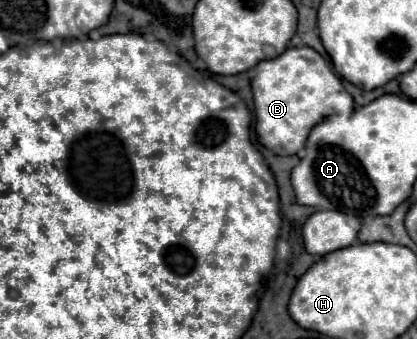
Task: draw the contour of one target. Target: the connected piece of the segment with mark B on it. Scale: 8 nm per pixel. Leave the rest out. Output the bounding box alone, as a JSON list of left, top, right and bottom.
[252,47,354,155]

